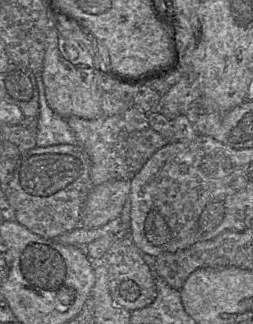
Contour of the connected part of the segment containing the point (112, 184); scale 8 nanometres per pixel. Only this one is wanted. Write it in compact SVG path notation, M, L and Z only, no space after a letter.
M110 180L95 186L82 210L81 226L99 228L117 219L129 199L130 180Z

